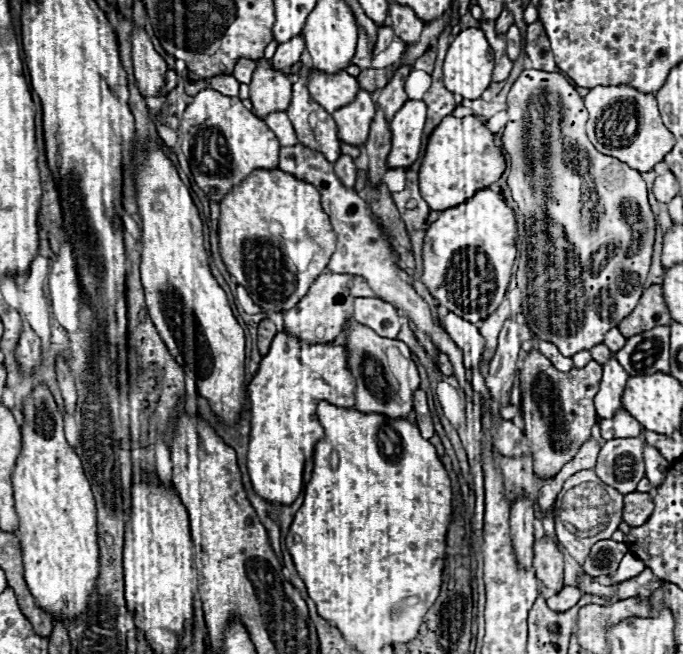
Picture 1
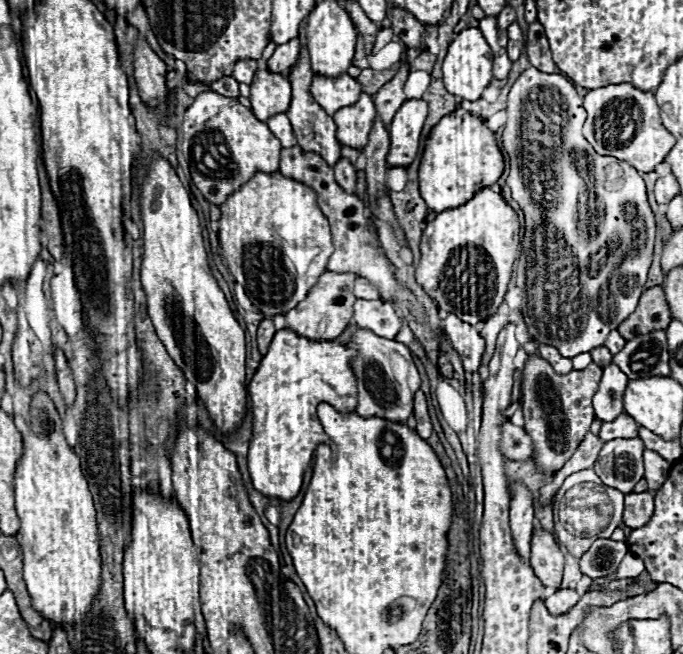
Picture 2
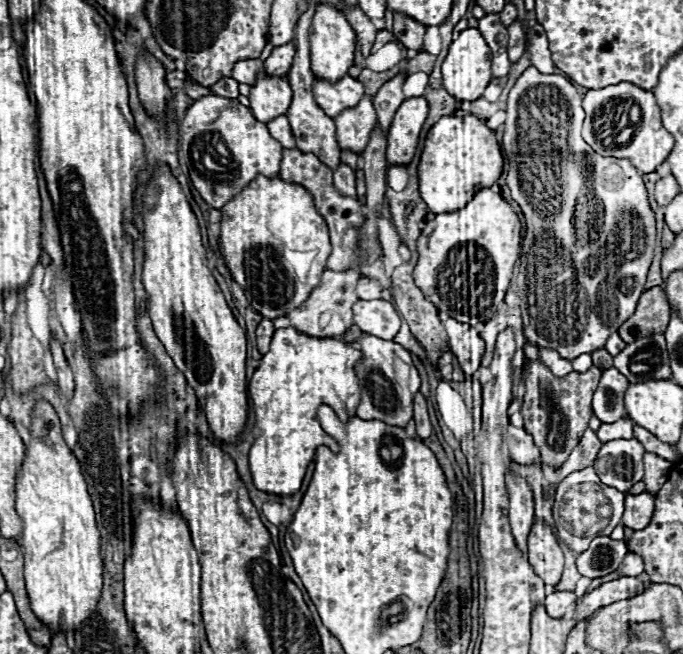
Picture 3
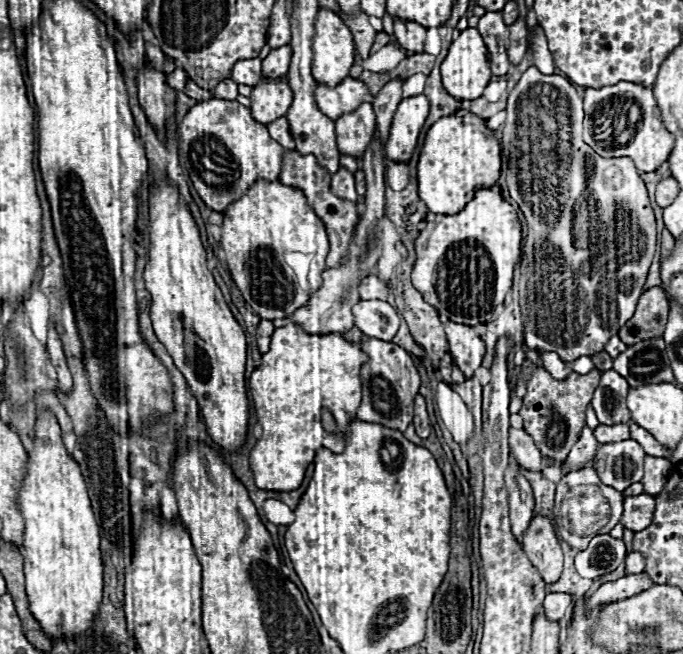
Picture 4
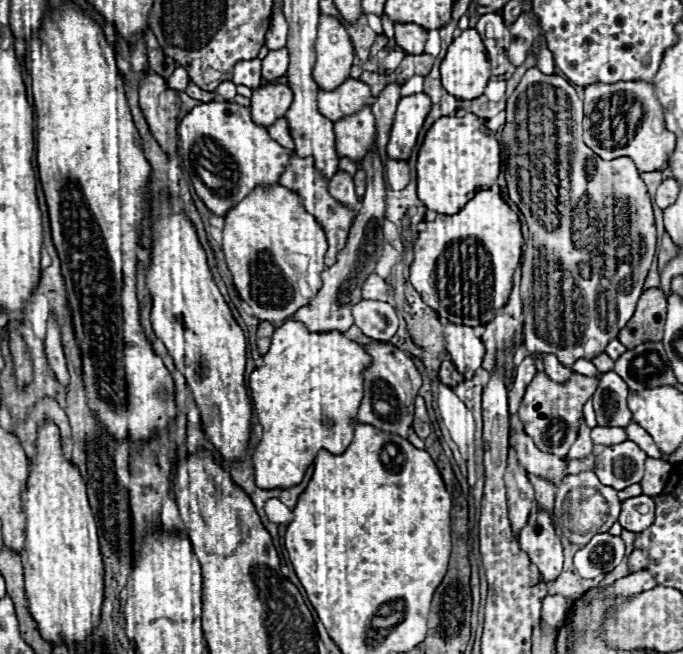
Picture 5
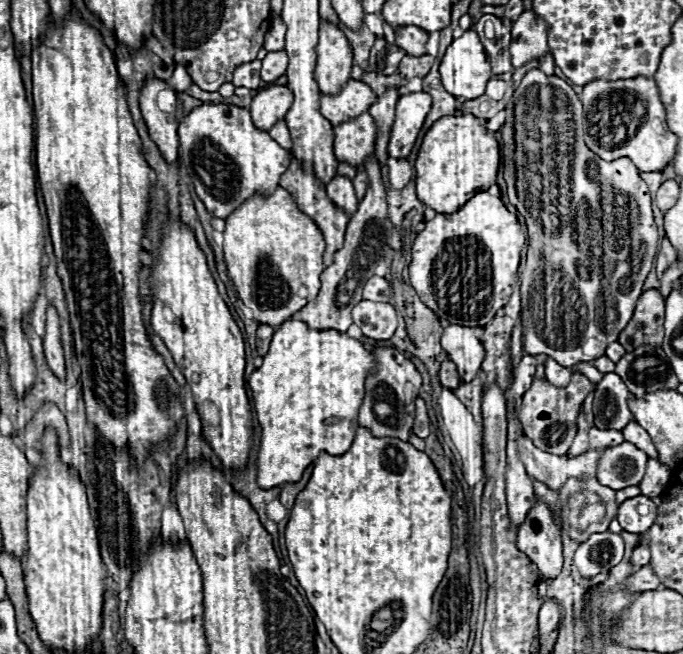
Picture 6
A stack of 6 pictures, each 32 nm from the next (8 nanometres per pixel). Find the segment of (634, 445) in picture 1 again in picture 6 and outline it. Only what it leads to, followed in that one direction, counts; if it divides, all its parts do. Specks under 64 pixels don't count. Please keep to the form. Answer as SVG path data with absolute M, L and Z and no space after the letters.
M630 442L606 448L598 464L598 482L614 490L638 486L646 470L646 460L648 456Z

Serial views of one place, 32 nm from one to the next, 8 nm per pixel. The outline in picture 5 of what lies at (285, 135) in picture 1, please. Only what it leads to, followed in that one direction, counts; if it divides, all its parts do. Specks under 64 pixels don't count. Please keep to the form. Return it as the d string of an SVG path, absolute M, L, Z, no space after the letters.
M286 118L276 120L276 122L268 128L268 132L270 132L270 136L272 136L280 146L284 146L284 148L288 148L288 150L294 148L294 142L292 142L290 132L288 132L288 122L286 122Z

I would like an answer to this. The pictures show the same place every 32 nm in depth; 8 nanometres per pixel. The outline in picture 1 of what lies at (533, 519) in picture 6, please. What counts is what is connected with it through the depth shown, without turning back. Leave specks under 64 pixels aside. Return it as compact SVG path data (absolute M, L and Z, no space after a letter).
M542 536L540 540L534 540L534 560L532 566L536 570L538 580L544 584L544 588L550 594L556 594L562 590L564 578L564 558L562 552L558 550L558 544L552 542L552 538Z

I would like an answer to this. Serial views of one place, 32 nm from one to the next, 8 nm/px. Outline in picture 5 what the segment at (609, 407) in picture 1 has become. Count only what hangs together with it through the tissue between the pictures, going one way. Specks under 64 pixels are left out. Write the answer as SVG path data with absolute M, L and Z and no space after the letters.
M616 372L602 374L598 390L594 392L594 412L598 426L624 428L632 420L632 412L626 406L628 386Z

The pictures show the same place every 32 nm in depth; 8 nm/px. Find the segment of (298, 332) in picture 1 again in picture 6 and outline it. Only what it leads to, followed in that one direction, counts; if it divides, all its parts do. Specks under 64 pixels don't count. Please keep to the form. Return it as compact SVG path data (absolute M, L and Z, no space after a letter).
M374 156L368 158L364 164L364 170L368 172L370 186L366 196L360 200L358 210L350 216L346 236L344 236L344 246L334 254L334 262L322 272L320 282L322 288L318 296L308 302L302 310L294 314L296 320L306 322L310 328L316 330L340 330L346 332L348 326L352 324L352 308L362 300L362 288L370 276L374 276L376 264L384 258L386 254L386 236L384 236L384 222L388 220L386 212L386 188L382 184L380 176L380 164Z

